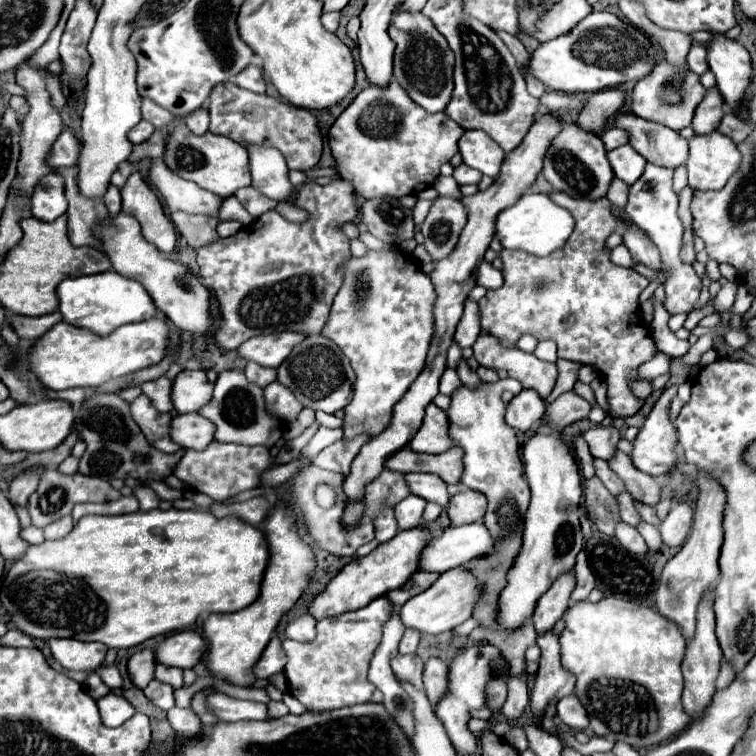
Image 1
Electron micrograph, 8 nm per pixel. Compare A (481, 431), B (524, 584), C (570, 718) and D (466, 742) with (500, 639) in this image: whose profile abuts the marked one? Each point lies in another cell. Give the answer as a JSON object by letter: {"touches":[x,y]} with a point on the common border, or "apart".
{"A":{"touches":[488,627]},"B":{"touches":[514,630]},"C":"apart","D":{"touches":[494,646]}}

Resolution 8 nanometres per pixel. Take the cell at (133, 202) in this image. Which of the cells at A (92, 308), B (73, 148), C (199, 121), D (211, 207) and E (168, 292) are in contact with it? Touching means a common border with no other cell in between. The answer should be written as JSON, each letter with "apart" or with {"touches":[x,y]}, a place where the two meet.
{"A":"apart","B":"apart","C":"apart","D":{"touches":[158,195]},"E":{"touches":[142,234]}}

